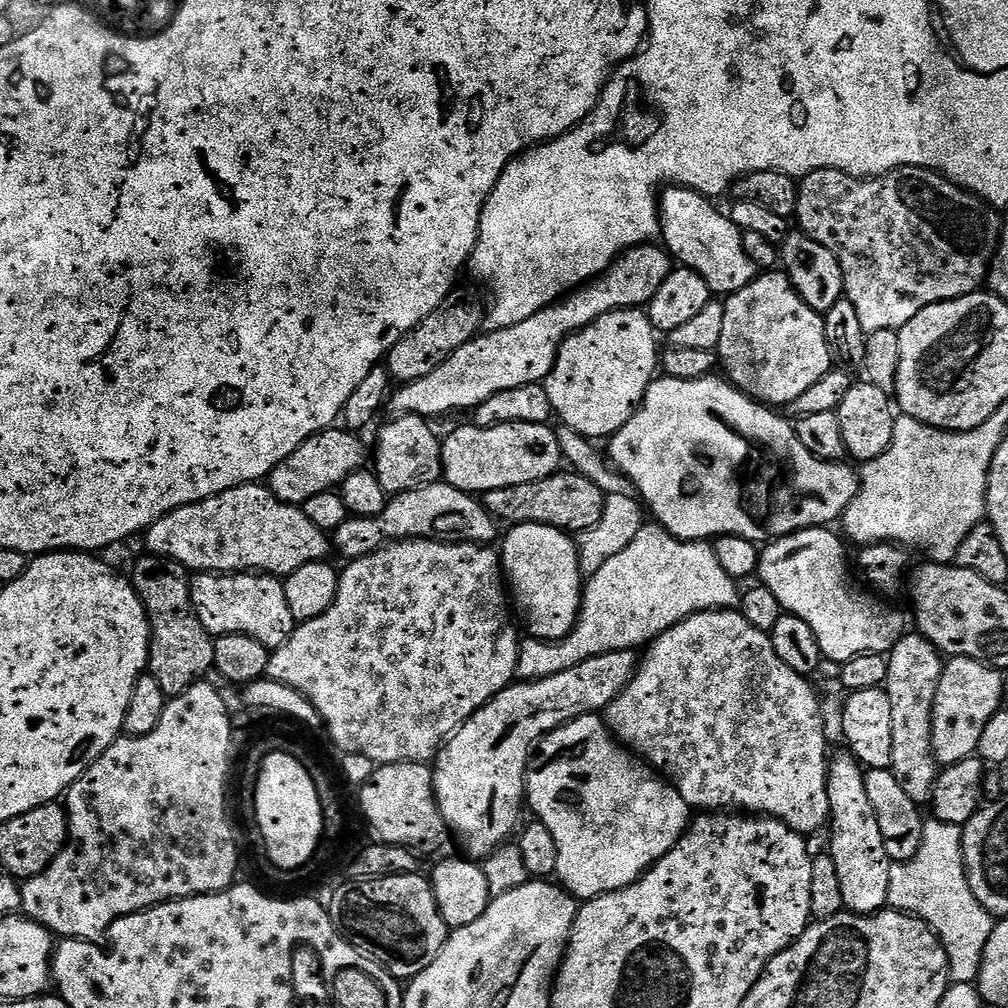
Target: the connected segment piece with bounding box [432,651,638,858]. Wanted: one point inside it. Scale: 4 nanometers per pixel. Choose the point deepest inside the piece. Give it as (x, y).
(480, 773)

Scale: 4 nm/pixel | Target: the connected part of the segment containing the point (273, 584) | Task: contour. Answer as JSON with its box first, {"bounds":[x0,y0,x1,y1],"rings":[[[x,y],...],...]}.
{"bounds":[191,572,297,650],"rings":[[[202,572],[191,577],[194,610],[202,626],[214,638],[242,634],[262,642],[269,650],[281,648],[297,626],[286,602],[283,579],[255,572]]]}

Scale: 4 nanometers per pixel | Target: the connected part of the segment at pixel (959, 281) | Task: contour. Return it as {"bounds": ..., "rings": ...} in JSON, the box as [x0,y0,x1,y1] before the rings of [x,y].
{"bounds":[794,168,1002,334],"rings":[[[831,168],[830,170],[818,170],[803,177],[799,181],[798,187],[800,193],[794,217],[795,223],[800,223],[797,224],[799,231],[803,232],[805,236],[818,242],[818,246],[826,246],[826,250],[830,250],[830,254],[834,254],[834,258],[838,258],[838,266],[842,266],[844,275],[844,296],[852,303],[854,311],[858,313],[858,322],[862,322],[862,330],[865,334],[878,330],[898,330],[902,326],[906,326],[906,322],[910,322],[910,318],[914,318],[922,310],[926,310],[926,306],[934,306],[938,302],[969,296],[985,287],[992,260],[996,257],[996,248],[1000,244],[1002,221],[996,217],[998,212],[993,205],[987,204],[973,192],[959,188],[957,184],[947,180],[940,173],[932,172],[929,168],[896,168],[885,176],[857,178]]]}

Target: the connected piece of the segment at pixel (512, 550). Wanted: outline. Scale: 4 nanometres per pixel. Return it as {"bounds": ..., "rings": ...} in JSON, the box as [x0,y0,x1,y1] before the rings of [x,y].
{"bounds":[502,524,585,642],"rings":[[[513,524],[502,547],[502,567],[510,585],[510,600],[524,615],[527,635],[541,642],[565,640],[580,616],[585,577],[580,571],[576,540],[569,533],[545,524]]]}

